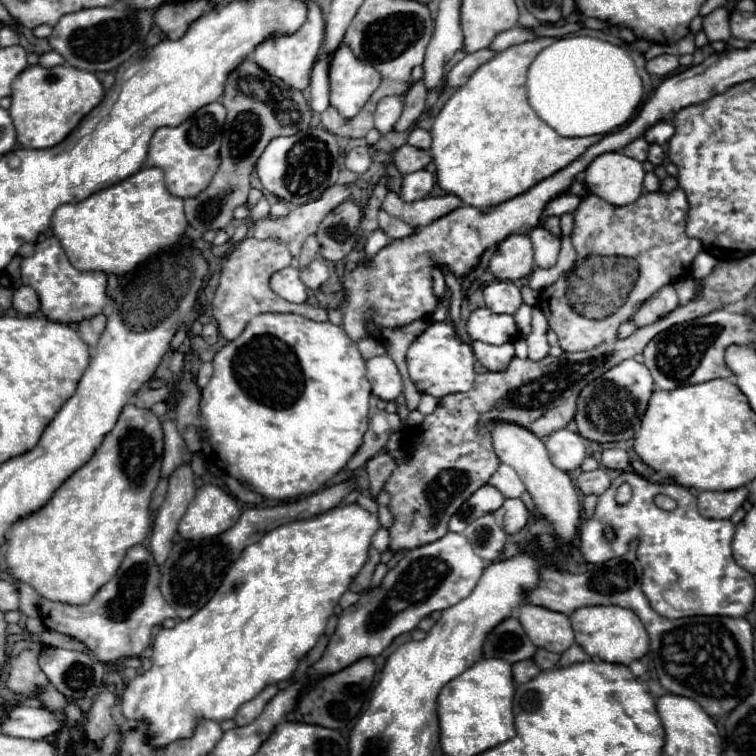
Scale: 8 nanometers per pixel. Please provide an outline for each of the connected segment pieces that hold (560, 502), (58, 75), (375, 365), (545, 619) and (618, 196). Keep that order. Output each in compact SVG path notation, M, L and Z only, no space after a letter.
M490 421L486 423L486 429L492 437L492 447L498 455L498 459L506 465L510 465L512 469L516 469L516 473L520 475L520 479L524 481L528 493L532 495L534 503L538 505L542 517L546 521L552 523L556 537L562 539L564 543L572 543L578 525L580 525L580 499L578 499L578 491L572 485L570 477L566 471L556 469L546 453L546 445L540 437L536 437L530 429L518 425L518 423L508 423L508 421Z
M40 65L26 67L12 83L12 105L8 109L18 133L18 143L26 149L58 145L80 123L80 119L102 101L102 97L104 89L94 73L70 65L58 65L52 69Z
M388 355L368 359L366 377L372 385L372 393L384 401L392 401L402 393L400 373Z
M522 603L518 619L528 633L528 639L546 651L564 653L574 643L574 633L568 615L550 611L546 607Z
M616 151L598 155L584 171L588 191L618 207L630 205L642 195L642 181L642 163Z

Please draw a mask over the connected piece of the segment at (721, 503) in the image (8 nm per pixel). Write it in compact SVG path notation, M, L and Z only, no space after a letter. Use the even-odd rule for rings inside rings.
M746 487L730 491L702 491L698 495L698 513L708 519L730 519L748 497Z

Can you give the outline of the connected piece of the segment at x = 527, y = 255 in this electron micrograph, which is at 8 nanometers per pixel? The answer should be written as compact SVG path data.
M514 233L506 237L494 251L490 259L490 273L496 279L504 281L518 281L532 273L534 259L532 259L532 241L526 235Z

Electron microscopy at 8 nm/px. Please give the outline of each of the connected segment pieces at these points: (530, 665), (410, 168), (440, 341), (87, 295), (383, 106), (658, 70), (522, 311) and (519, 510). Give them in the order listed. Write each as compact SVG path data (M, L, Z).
M528 659L528 661L520 661L516 665L512 665L512 675L514 675L514 683L524 683L530 681L532 677L536 677L536 673L540 673L540 667Z
M406 143L400 149L396 149L392 161L394 161L394 165L398 167L398 171L402 175L408 175L408 173L424 169L432 161L432 155L430 155L430 151L416 149L416 147L412 147L412 145Z
M430 323L428 329L408 347L406 353L408 373L412 383L420 393L428 393L432 397L444 397L458 391L468 391L474 383L476 371L474 371L474 353L472 347L464 341L460 341L454 333L454 327L450 323Z
M52 235L36 243L36 251L22 259L22 283L30 285L40 299L40 311L50 321L60 323L80 323L104 311L110 303L106 293L106 273L102 271L78 271L70 265L60 241Z
M390 95L390 97L382 97L378 107L376 107L376 113L374 113L374 127L380 131L380 133L388 133L394 129L394 123L398 121L400 113L402 113L402 97L396 97L396 95Z
M658 55L646 63L646 71L650 75L658 75L658 77L670 75L676 69L678 69L678 57L674 57L674 55Z
M522 303L522 307L514 313L516 317L516 323L518 323L518 329L522 333L522 337L526 337L530 333L530 315L532 315L532 307Z
M506 499L502 509L504 509L504 517L502 517L504 531L508 535L518 533L528 521L528 509L524 507L524 503L520 499Z

